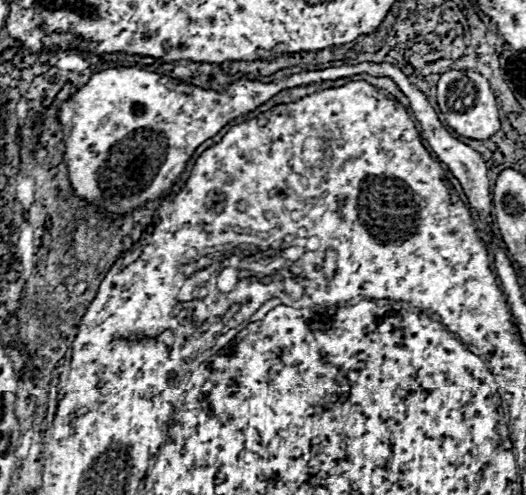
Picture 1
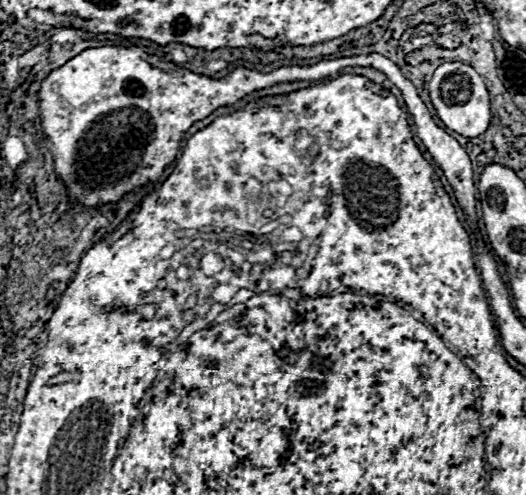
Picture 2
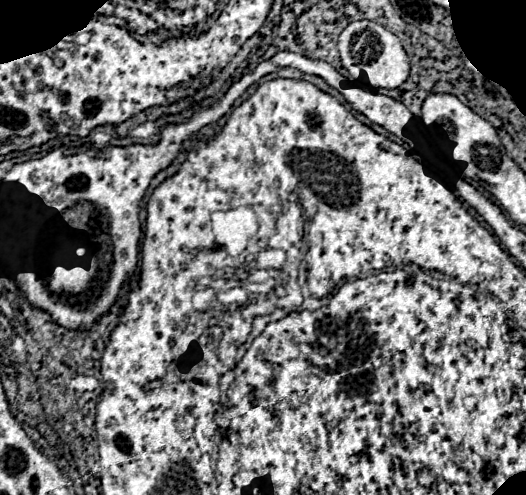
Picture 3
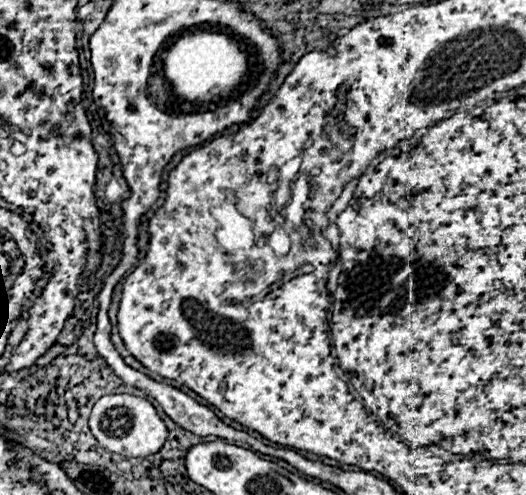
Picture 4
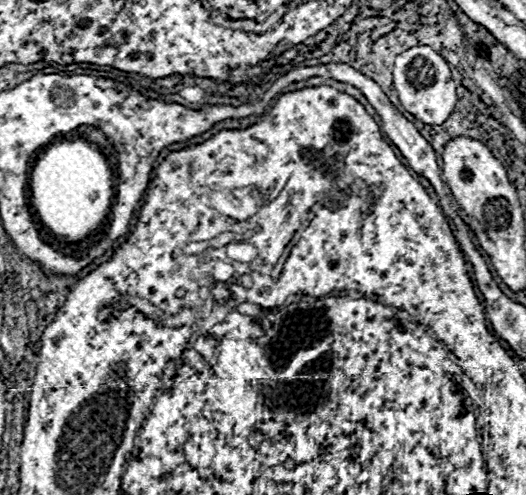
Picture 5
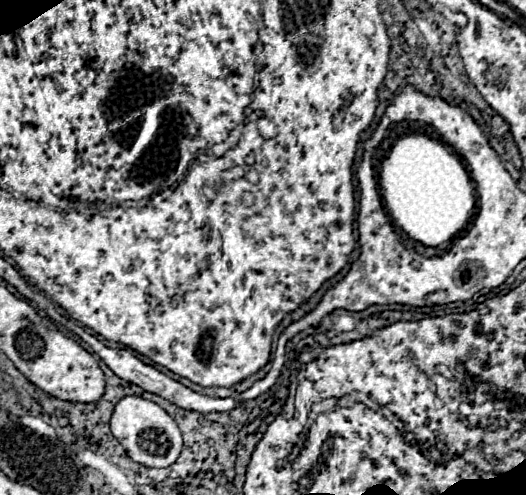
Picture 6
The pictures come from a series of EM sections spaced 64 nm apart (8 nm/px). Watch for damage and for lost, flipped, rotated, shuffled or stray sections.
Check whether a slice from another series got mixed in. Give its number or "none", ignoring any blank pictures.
none

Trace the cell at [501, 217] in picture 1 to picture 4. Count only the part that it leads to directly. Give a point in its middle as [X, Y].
[254, 484]

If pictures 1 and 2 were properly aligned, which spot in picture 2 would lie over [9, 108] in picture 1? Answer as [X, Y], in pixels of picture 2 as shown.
[2, 77]

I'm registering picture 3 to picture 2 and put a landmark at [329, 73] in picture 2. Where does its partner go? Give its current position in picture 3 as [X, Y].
[244, 87]

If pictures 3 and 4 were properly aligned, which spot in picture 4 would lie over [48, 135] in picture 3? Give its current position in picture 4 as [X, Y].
[74, 94]

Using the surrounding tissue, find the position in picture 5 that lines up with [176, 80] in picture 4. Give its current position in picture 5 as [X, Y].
[82, 158]

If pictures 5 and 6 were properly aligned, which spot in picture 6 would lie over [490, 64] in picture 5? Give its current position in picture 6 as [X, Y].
[95, 475]

